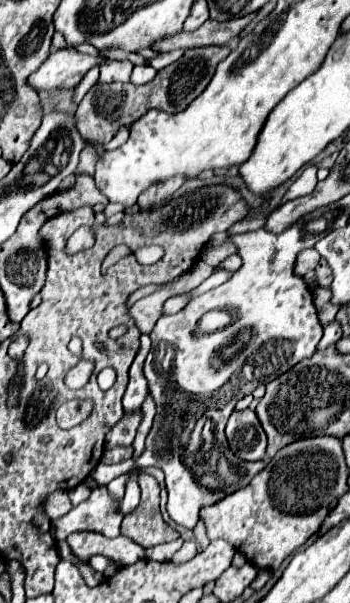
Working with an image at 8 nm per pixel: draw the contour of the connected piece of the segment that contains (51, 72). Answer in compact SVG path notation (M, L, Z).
M73 47L57 49L53 51L45 63L31 75L29 83L33 89L73 89L81 83L81 79L87 75L87 71L95 65L103 65L101 55L83 55L75 51Z

